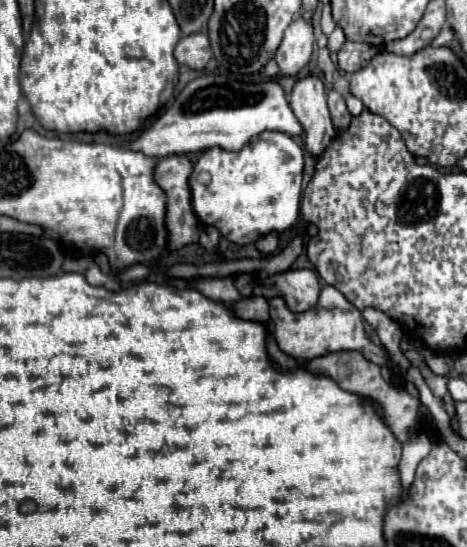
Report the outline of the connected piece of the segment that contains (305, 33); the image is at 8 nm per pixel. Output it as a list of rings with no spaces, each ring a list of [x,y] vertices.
[[[297,18],[283,36],[283,42],[277,50],[277,66],[281,76],[297,76],[309,62],[313,52],[313,26]]]

